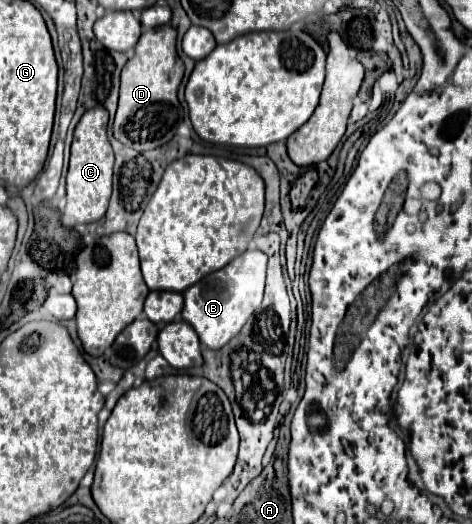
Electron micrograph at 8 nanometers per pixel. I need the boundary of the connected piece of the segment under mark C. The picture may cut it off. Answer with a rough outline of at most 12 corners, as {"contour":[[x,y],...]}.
{"contour":[[107,110],[75,128],[67,228],[107,212],[115,161]]}

